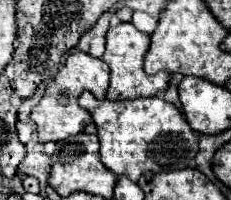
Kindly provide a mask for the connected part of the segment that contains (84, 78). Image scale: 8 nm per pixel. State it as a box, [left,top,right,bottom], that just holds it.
[30,52,110,142]

